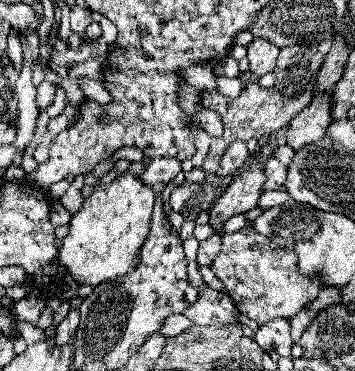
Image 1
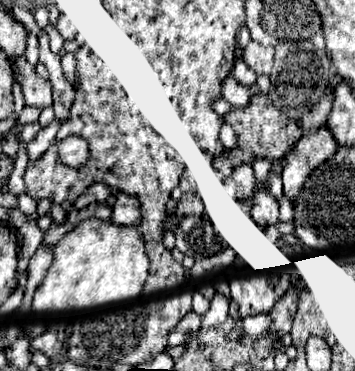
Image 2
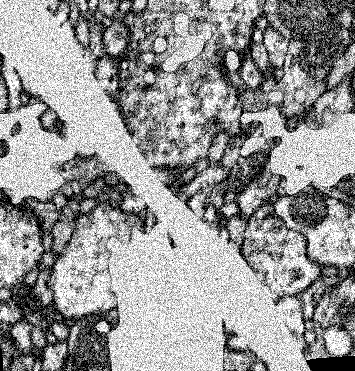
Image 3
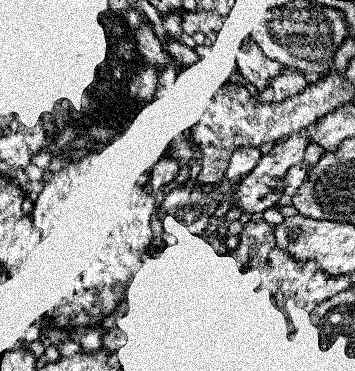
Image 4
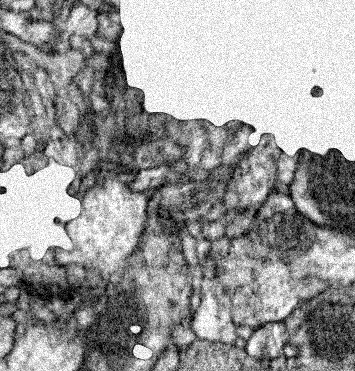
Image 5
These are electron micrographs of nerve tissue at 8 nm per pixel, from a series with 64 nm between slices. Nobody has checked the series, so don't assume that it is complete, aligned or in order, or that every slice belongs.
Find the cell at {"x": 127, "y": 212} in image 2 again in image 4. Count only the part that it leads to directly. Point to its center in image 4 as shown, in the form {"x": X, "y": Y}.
{"x": 166, "y": 170}

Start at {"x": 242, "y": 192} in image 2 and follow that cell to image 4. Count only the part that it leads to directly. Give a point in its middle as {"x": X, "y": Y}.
{"x": 244, "y": 160}

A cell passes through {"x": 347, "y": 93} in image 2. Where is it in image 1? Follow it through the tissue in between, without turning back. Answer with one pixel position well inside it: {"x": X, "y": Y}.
{"x": 348, "y": 92}

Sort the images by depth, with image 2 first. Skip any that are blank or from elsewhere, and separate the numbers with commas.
2, 3, 1, 5, 4

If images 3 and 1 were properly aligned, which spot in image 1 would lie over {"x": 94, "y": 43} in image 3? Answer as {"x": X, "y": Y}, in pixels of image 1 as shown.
{"x": 70, "y": 51}

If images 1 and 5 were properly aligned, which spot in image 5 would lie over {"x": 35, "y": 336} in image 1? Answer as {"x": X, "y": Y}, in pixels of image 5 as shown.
{"x": 35, "y": 329}

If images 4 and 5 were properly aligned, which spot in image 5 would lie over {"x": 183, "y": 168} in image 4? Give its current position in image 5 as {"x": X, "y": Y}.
{"x": 170, "y": 164}

